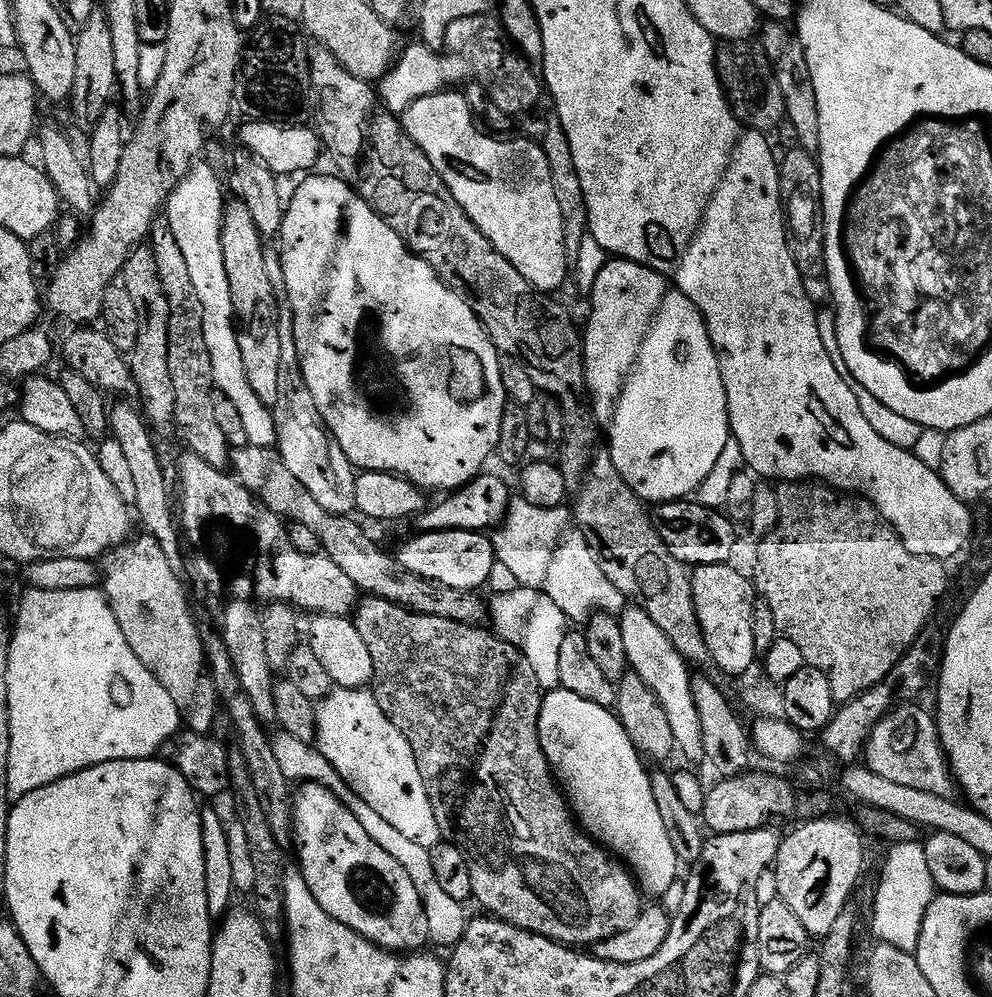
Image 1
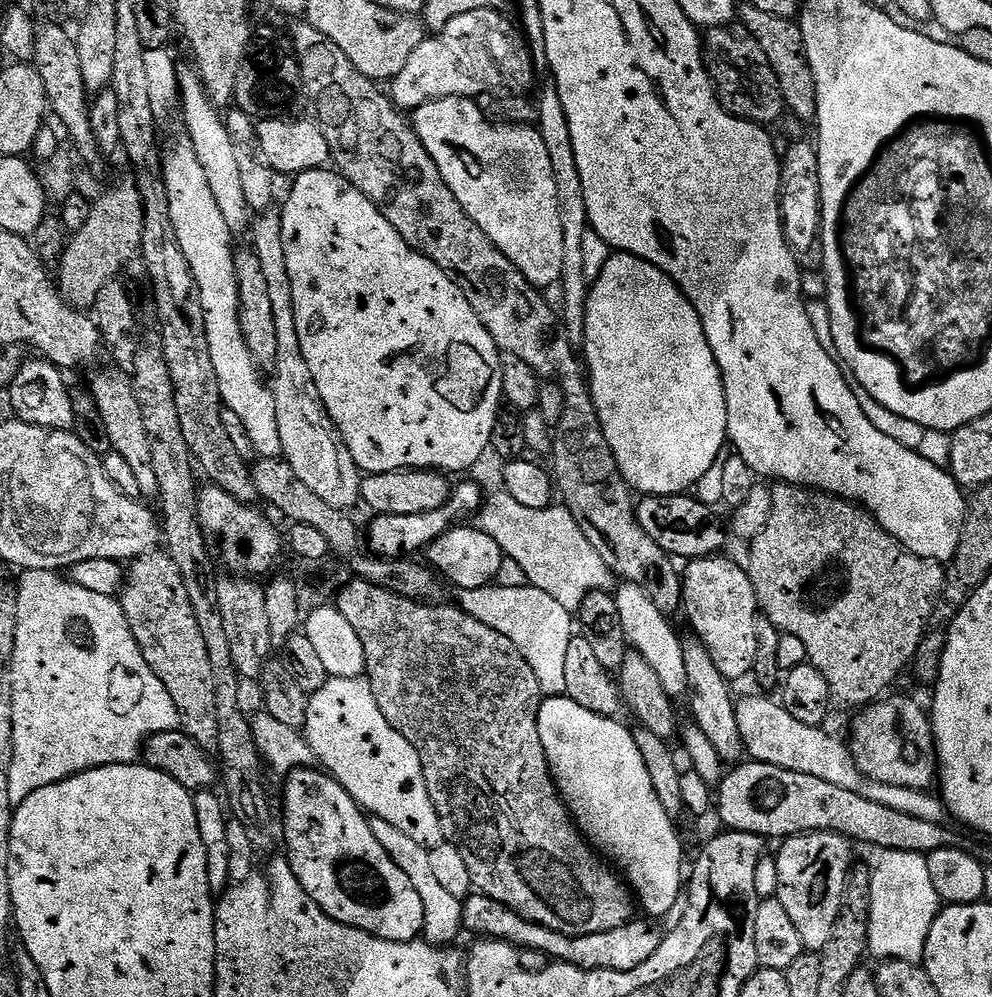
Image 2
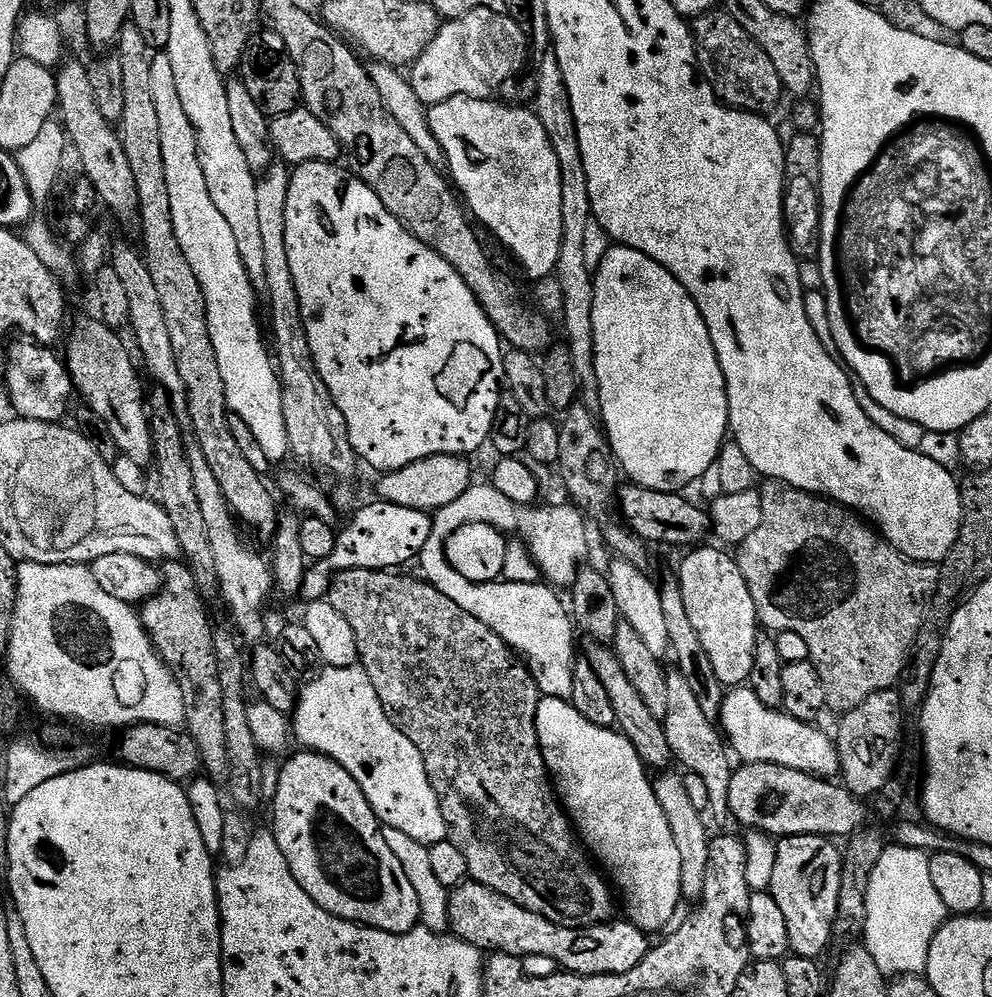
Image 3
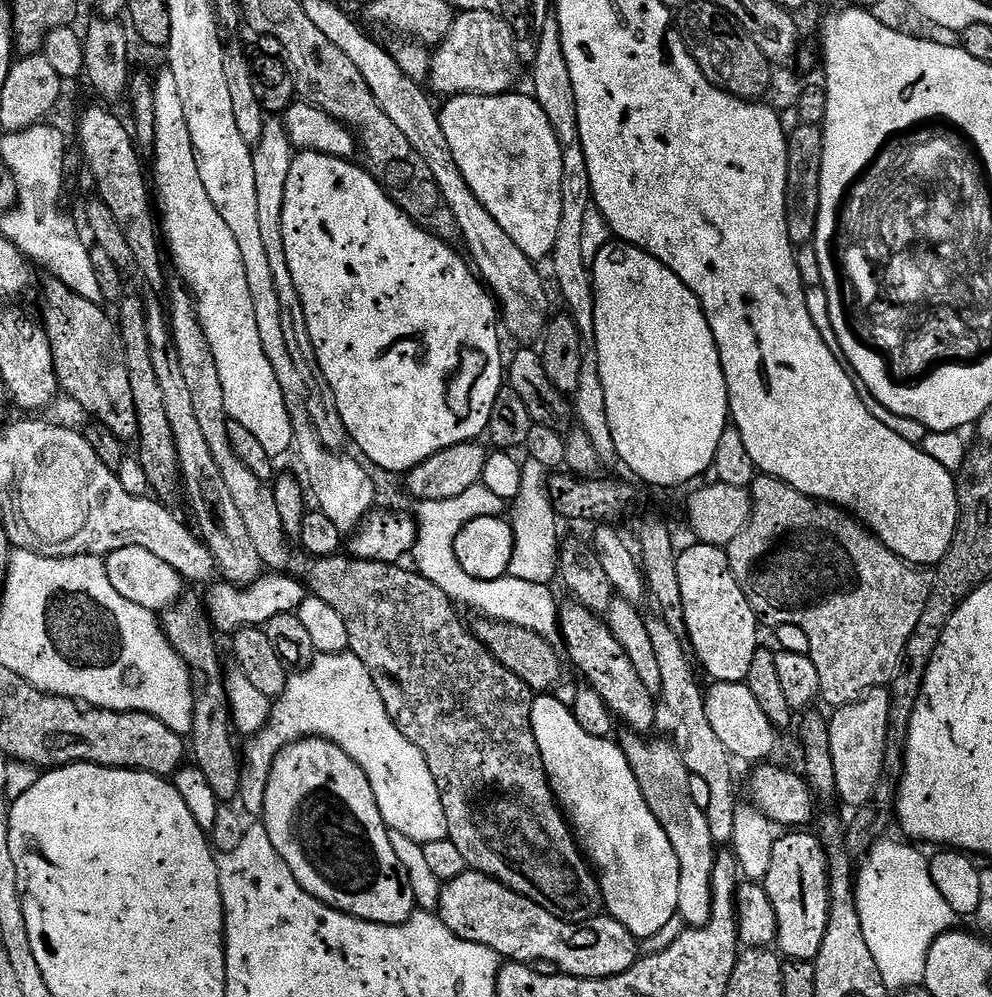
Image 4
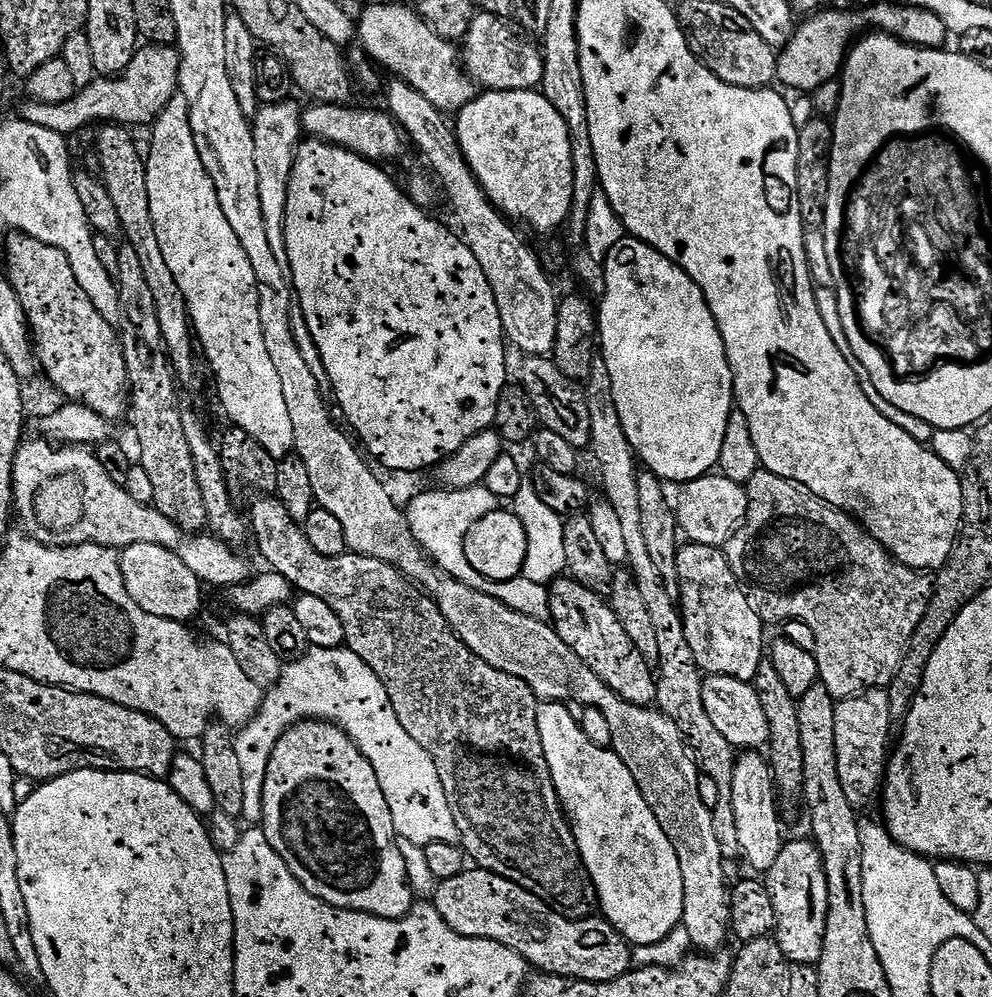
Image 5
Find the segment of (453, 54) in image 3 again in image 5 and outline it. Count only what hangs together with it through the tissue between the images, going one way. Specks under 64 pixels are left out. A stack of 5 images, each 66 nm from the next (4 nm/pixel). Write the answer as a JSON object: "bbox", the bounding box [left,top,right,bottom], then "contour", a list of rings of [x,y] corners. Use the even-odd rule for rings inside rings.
{"bbox":[462,11,544,91],"contour":[[[486,11],[475,13],[462,41],[462,64],[465,73],[481,87],[491,91],[537,89],[544,73],[541,49],[513,36],[511,25]]]}

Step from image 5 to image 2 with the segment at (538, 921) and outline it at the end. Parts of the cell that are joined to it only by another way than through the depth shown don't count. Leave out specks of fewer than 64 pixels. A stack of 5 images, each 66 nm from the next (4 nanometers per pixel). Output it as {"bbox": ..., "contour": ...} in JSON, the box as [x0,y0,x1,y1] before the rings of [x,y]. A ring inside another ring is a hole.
{"bbox":[463,894,662,972],"contour":[[[473,894],[463,901],[464,928],[473,932],[476,938],[505,940],[515,948],[532,952],[545,952],[548,958],[556,962],[573,964],[579,968],[601,968],[602,970],[618,970],[629,972],[634,966],[642,966],[650,954],[658,950],[662,939],[659,932],[647,919],[633,919],[631,922],[618,926],[618,930],[610,930],[602,934],[586,934],[585,936],[567,936],[558,930],[550,930],[541,924],[522,918],[514,910],[502,906],[494,898]]]}

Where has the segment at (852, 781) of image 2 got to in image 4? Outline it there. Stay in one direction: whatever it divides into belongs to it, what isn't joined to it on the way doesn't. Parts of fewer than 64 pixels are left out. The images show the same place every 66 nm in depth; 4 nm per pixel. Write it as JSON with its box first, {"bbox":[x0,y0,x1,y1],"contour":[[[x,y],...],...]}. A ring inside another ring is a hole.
{"bbox":[704,683,778,762],"contour":[[[713,683],[707,689],[704,705],[706,706],[706,718],[710,718],[710,726],[714,734],[718,734],[718,739],[722,746],[737,761],[756,760],[764,762],[776,748],[776,736],[778,729],[772,725],[770,718],[762,714],[762,706],[758,706],[758,698],[750,694],[747,683],[743,684],[722,684]]]}

